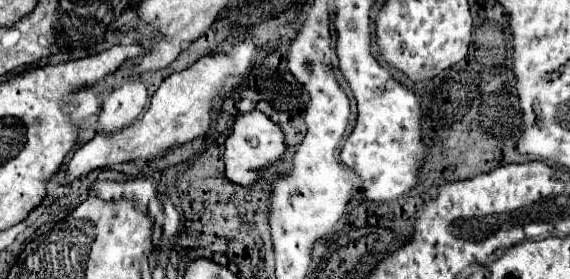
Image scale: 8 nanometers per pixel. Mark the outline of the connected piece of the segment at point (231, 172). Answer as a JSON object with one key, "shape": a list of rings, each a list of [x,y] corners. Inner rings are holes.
{"shape":[[[248,111],[248,113],[236,113],[236,119],[232,123],[232,131],[224,141],[224,173],[230,181],[240,183],[244,187],[252,185],[260,177],[260,169],[272,161],[278,159],[286,151],[286,145],[282,141],[282,131],[278,125],[274,125],[270,119],[266,119],[260,111]]]}

